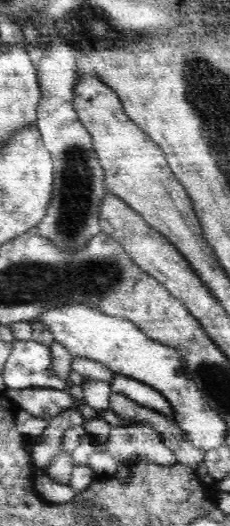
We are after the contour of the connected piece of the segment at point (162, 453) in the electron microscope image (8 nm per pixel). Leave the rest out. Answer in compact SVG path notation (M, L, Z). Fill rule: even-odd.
M141 424L111 426L107 452L116 460L145 460L158 465L177 464L175 453L170 450L152 429Z

